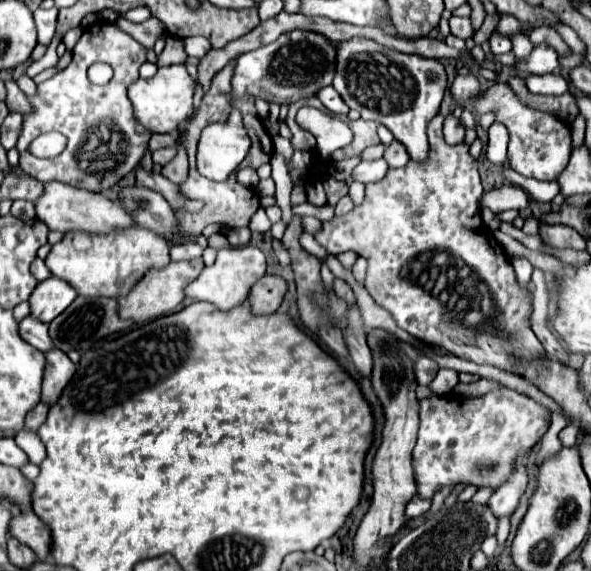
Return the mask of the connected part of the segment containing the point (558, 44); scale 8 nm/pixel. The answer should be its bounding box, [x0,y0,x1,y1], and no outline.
[529,26,569,56]

